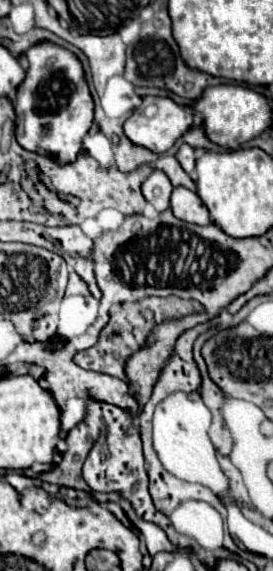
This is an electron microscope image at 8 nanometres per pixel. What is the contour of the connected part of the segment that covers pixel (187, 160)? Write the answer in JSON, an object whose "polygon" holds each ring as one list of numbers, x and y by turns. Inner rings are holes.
{"polygon":[[181,144,181,148,177,150,175,158,179,160,179,164,183,166,183,170,195,178,195,150,189,146,189,144]]}

